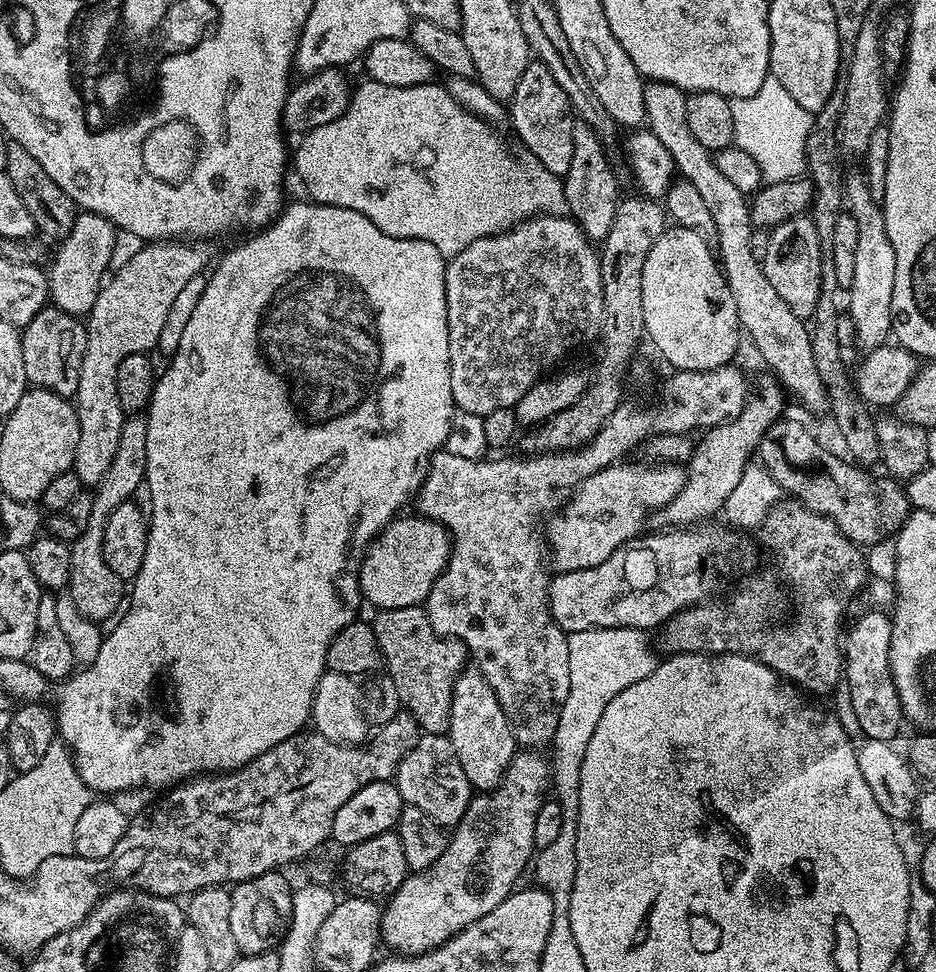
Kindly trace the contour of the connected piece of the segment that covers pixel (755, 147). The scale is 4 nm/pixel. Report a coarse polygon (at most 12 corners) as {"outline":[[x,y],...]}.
{"outline":[[768,75],[732,100],[764,184],[806,172],[813,113]]}

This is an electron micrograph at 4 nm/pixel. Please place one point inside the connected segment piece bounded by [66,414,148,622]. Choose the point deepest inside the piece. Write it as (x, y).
(94, 588)

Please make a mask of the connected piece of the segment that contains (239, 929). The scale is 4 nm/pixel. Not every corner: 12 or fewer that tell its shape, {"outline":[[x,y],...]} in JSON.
{"outline":[[283,871],[231,889],[230,930],[246,956],[273,951],[292,917]]}

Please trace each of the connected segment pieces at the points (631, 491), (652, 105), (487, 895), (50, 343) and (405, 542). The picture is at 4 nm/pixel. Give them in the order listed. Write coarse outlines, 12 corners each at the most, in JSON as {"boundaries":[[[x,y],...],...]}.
{"boundaries":[[[679,464],[590,474],[546,524],[557,573],[606,562],[682,490]],[[645,83],[647,131],[714,218],[743,335],[806,411],[827,413],[809,325],[754,258],[749,197],[694,138],[688,96]],[[517,751],[443,854],[387,897],[380,938],[423,956],[517,887],[550,764]],[[45,306],[20,332],[29,385],[75,397],[87,327]],[[393,518],[364,549],[360,595],[376,610],[423,605],[452,538]]]}

